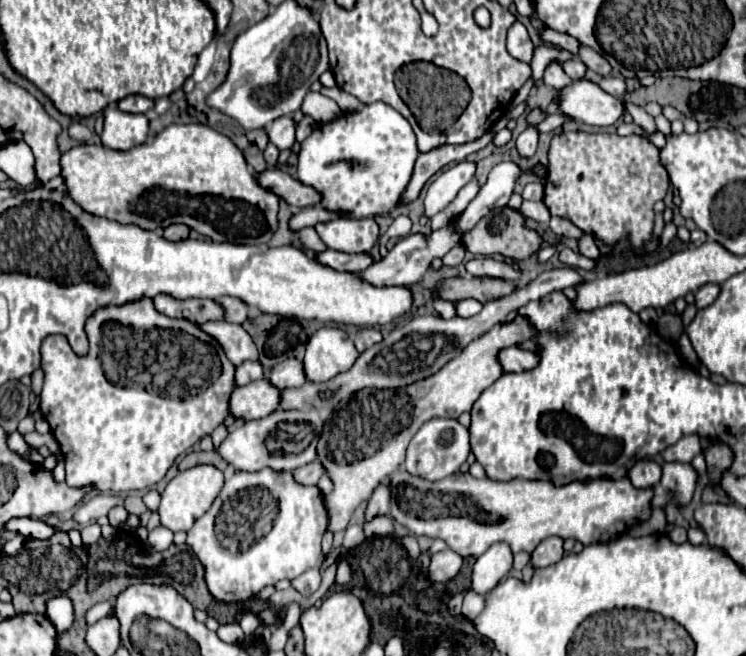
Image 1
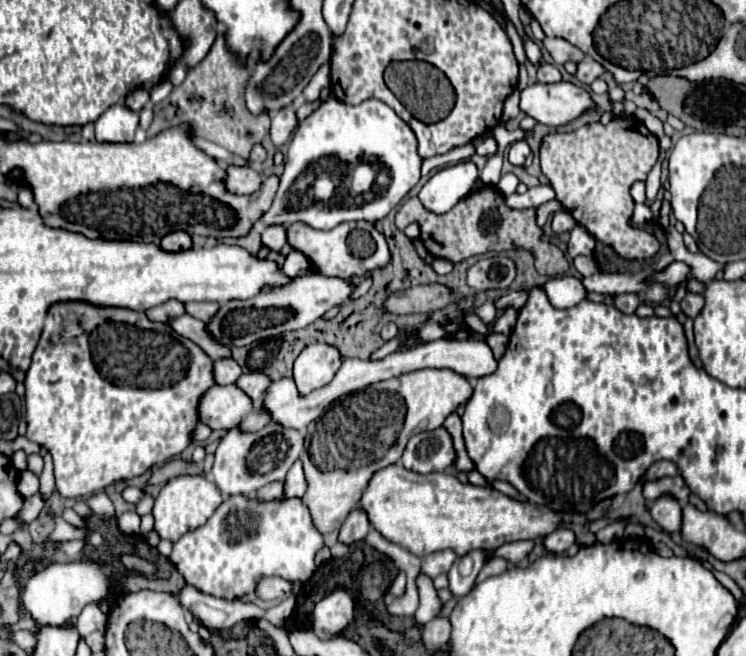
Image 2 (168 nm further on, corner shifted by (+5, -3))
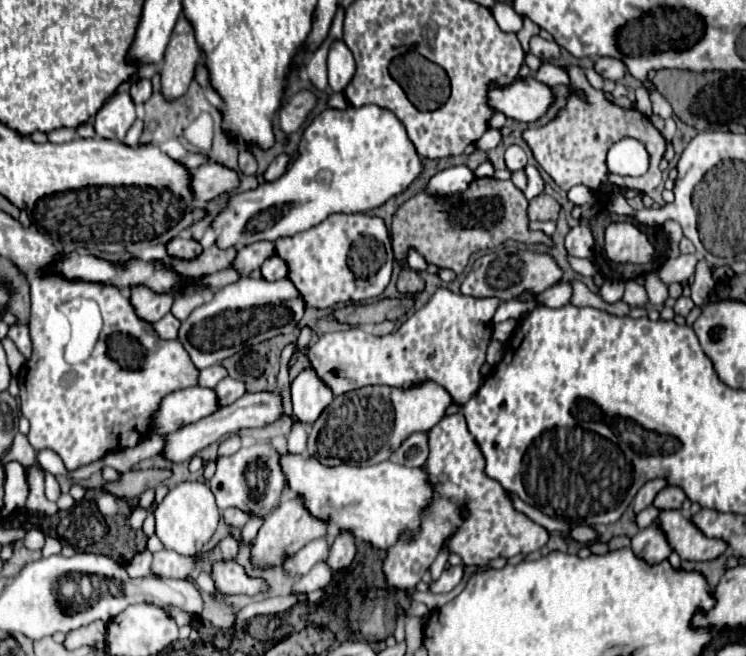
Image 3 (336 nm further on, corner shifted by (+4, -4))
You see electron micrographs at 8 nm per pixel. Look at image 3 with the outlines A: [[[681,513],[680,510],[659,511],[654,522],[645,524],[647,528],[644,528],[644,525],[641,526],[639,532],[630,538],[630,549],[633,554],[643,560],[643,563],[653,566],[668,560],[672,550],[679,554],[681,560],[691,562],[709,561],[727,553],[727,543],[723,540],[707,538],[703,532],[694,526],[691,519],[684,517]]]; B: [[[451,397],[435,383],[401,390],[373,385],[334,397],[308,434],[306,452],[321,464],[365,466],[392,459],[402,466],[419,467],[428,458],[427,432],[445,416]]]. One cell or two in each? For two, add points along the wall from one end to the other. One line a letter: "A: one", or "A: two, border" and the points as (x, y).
A: two, border (654, 522), (664, 536), (672, 549)
B: two, border (425, 433), (423, 431), (411, 433), (394, 450), (391, 455), (392, 458)

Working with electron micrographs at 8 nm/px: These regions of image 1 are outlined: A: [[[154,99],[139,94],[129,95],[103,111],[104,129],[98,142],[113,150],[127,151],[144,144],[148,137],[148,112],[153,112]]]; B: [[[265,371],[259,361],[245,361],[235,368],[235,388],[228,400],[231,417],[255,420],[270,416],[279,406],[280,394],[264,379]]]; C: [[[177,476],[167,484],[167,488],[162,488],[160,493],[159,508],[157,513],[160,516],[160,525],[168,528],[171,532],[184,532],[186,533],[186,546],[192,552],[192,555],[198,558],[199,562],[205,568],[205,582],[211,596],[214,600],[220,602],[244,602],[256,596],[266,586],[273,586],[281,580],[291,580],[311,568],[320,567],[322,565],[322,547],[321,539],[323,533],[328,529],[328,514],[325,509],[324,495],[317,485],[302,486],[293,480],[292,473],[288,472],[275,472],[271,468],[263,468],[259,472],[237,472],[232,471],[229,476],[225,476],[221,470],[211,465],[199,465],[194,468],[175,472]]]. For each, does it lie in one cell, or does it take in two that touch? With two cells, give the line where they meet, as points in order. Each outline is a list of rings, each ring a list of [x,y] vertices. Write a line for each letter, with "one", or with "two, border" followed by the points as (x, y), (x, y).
A: two, border (114, 104), (122, 111), (131, 113), (144, 112), (146, 114)
B: two, border (263, 378), (254, 379), (248, 383), (236, 386)
C: two, border (225, 476), (223, 485), (212, 501), (212, 504), (185, 532)

